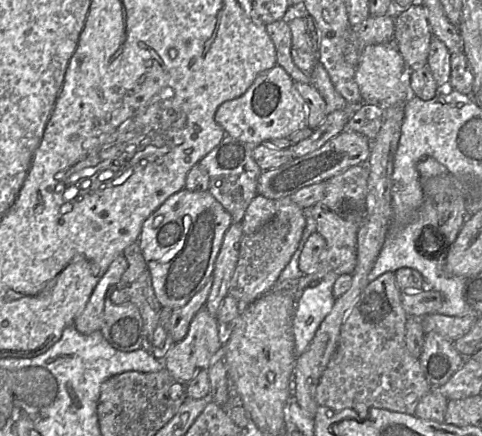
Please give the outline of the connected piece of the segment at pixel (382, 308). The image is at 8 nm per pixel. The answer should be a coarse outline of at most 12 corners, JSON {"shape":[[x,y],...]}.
{"shape":[[394,272],[369,281],[319,406],[413,415],[432,388],[407,350]]}

